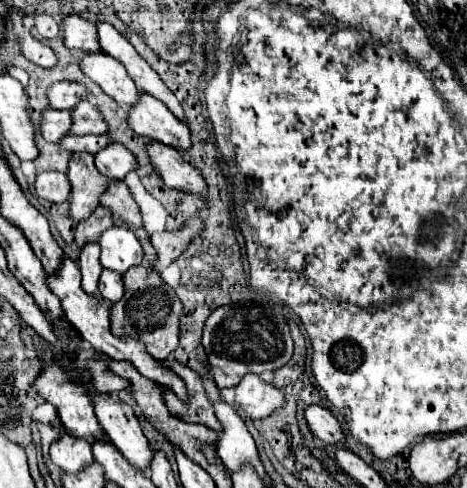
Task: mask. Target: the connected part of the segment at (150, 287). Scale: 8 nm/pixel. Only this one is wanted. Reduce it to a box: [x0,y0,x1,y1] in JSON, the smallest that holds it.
[111,266,183,360]

